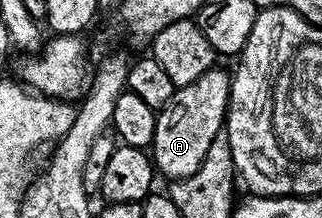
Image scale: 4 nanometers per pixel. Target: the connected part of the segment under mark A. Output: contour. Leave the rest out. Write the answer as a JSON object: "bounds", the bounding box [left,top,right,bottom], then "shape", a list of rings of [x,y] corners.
{"bounds":[149,68,232,180],"shape":[[[212,68],[205,72],[205,76],[197,76],[193,84],[185,84],[178,87],[175,94],[165,103],[163,109],[158,111],[155,116],[155,135],[151,141],[149,150],[153,155],[153,165],[160,175],[163,174],[167,180],[178,180],[193,176],[197,168],[205,160],[213,140],[224,129],[227,116],[227,103],[231,101],[231,79],[232,75],[227,74],[220,68]]]}

